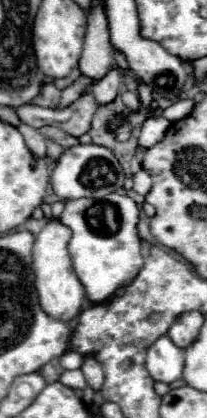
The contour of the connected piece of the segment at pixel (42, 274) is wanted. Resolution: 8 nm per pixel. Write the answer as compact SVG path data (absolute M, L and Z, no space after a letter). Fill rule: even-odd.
M52 218L46 222L46 226L40 230L40 234L36 236L34 242L34 250L32 250L32 270L34 270L34 286L38 292L38 300L40 306L44 308L44 312L48 312L48 316L70 322L72 318L76 318L80 314L82 302L84 302L84 286L80 284L74 268L72 268L72 260L68 254L68 240L72 236L72 230L68 226L64 226L60 220Z

